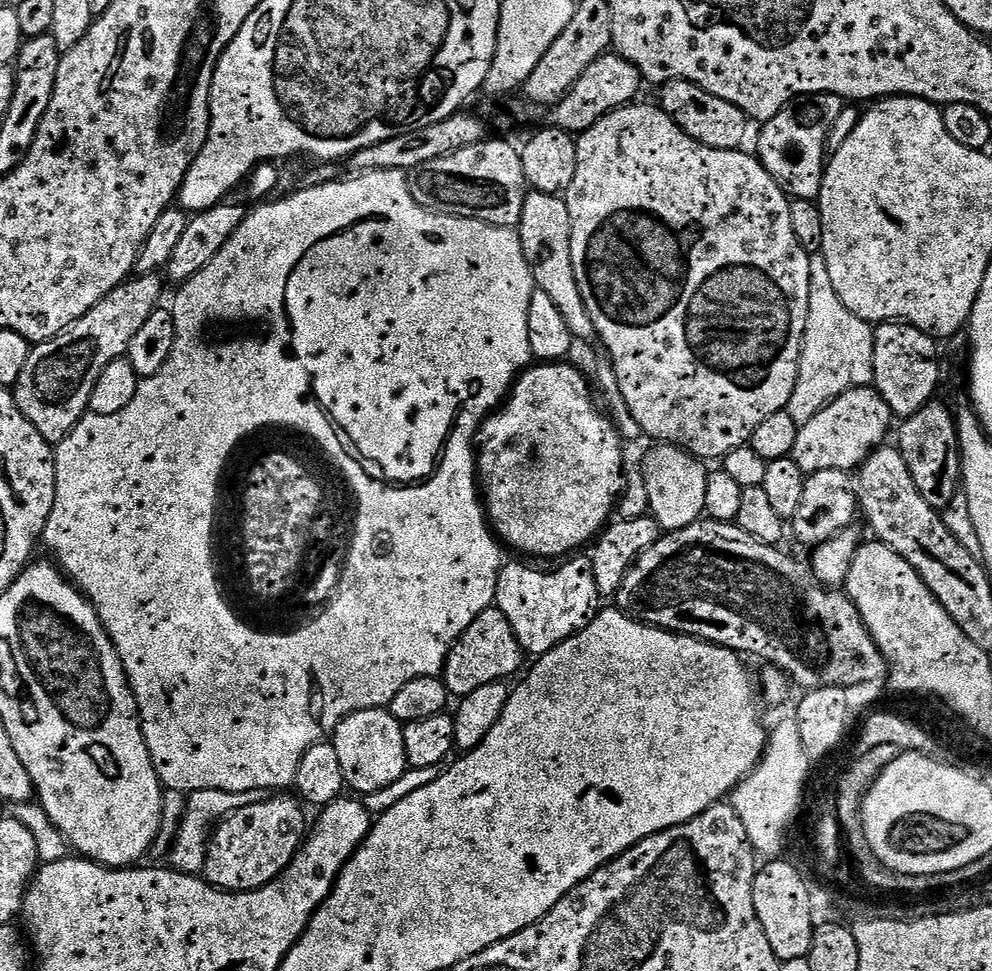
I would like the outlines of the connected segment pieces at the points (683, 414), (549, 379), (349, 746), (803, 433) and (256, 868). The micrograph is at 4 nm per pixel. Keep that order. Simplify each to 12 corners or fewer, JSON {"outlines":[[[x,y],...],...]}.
{"outlines":[[[579,133],[574,278],[641,433],[794,394],[812,256],[747,151]],[[568,362],[479,425],[505,545],[565,555],[609,523],[622,437]],[[382,708],[353,712],[334,743],[353,793],[409,769],[404,729]],[[875,387],[851,388],[800,425],[805,474],[859,469],[894,423]],[[276,794],[211,833],[203,879],[265,888],[306,839],[299,799]]]}

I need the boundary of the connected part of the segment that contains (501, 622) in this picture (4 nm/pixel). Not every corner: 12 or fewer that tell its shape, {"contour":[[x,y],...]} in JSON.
{"contour":[[482,610],[448,652],[459,698],[507,681],[526,653],[506,614]]}

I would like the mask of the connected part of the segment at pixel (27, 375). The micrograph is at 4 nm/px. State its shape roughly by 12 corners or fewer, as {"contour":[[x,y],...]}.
{"contour":[[161,277],[119,284],[29,351],[18,410],[53,446],[161,307]]}

